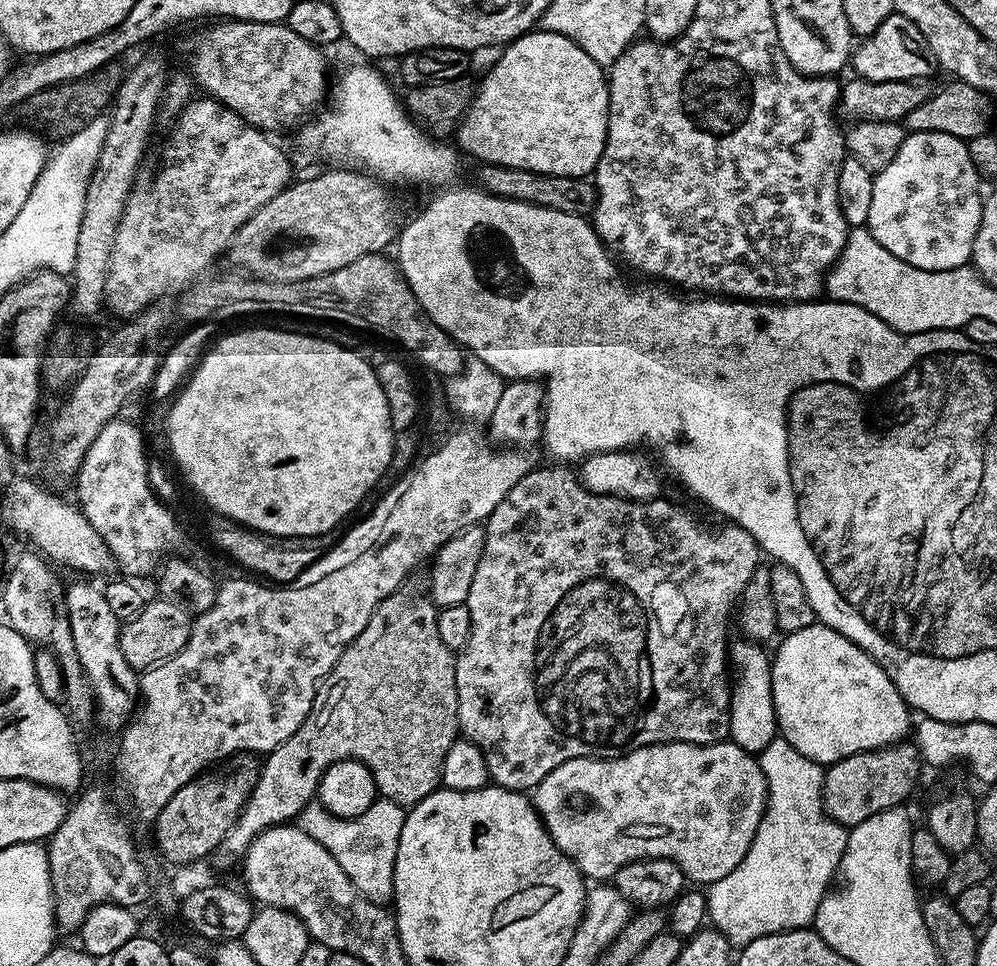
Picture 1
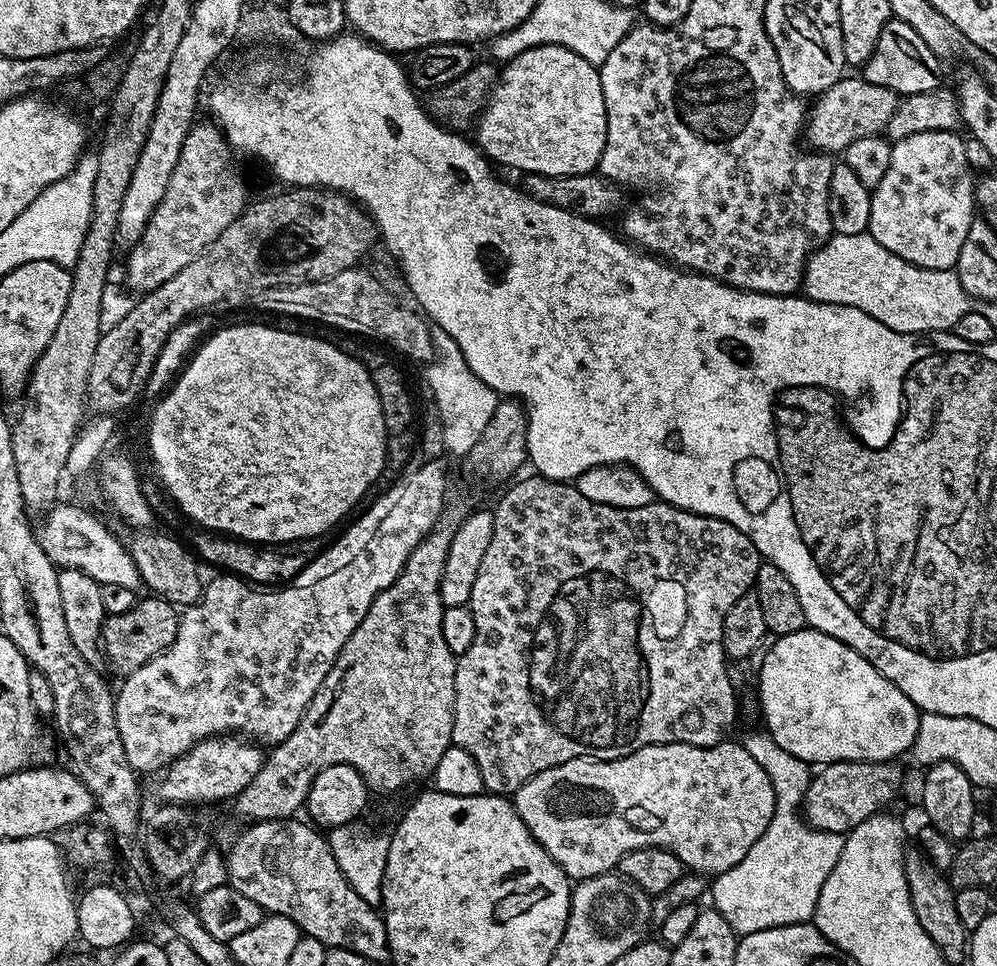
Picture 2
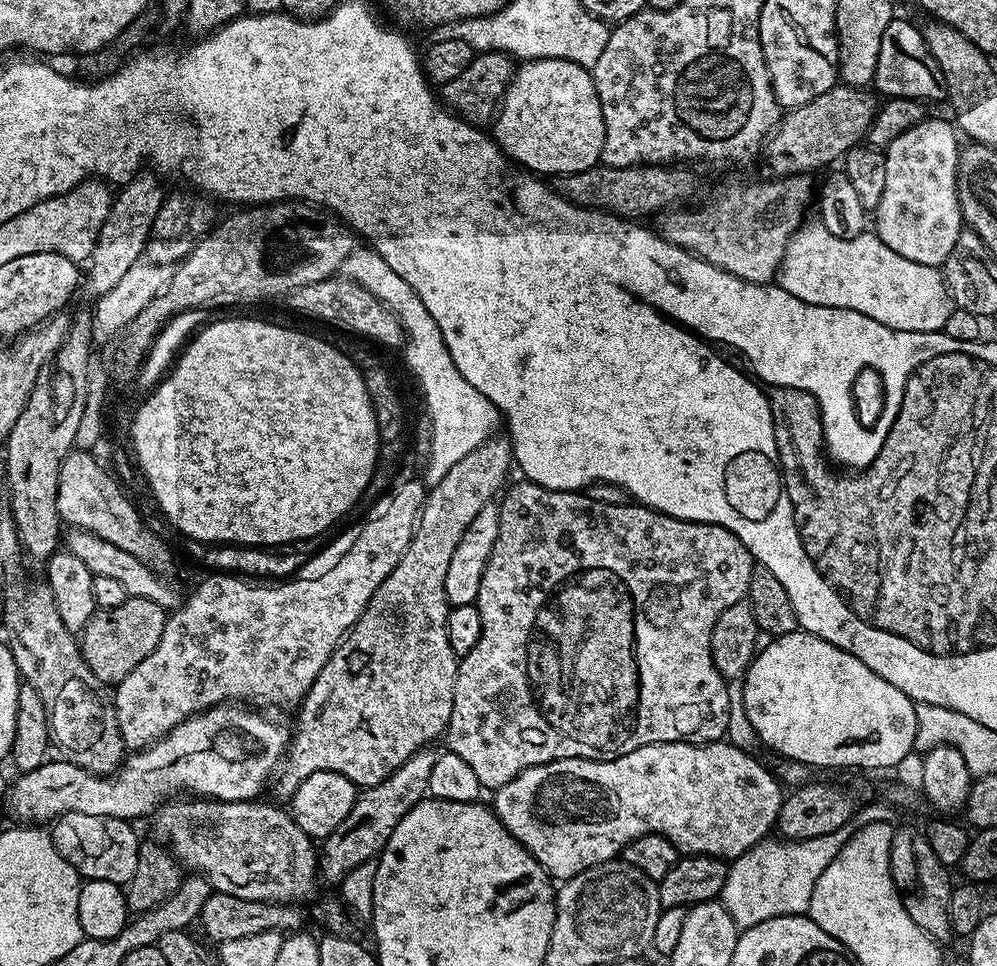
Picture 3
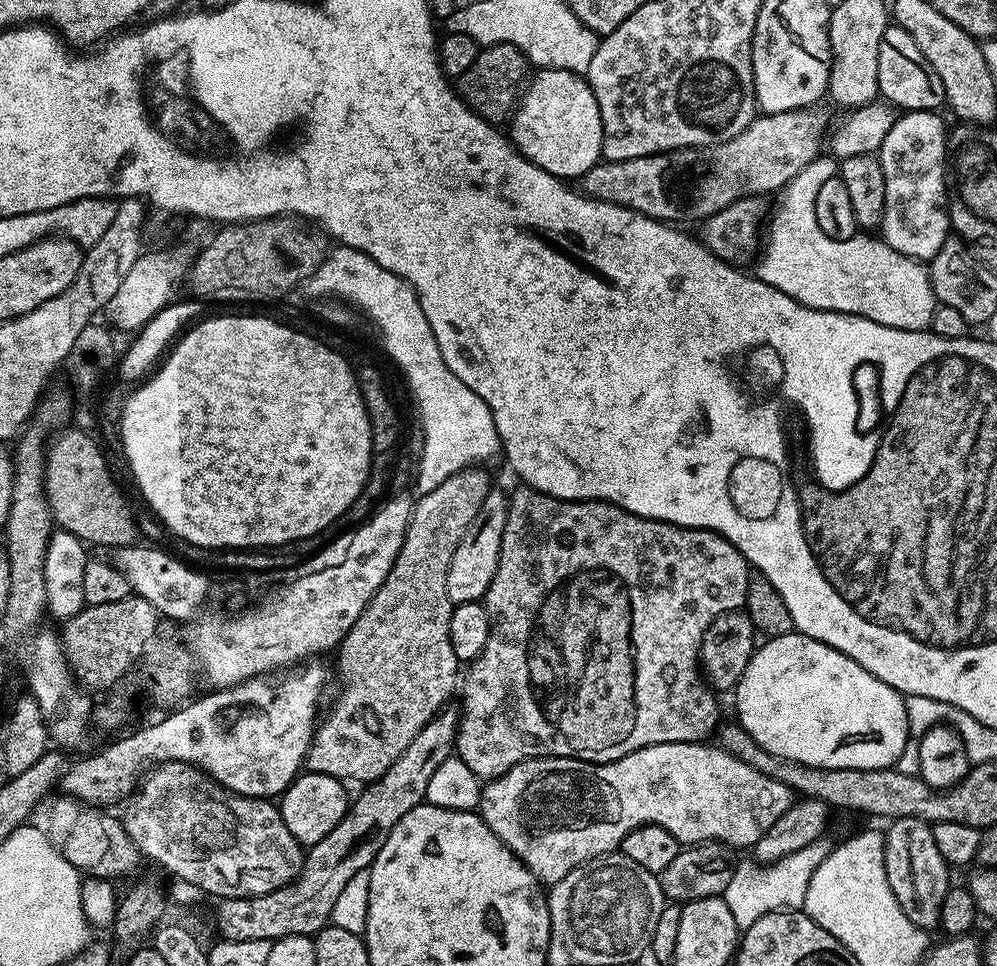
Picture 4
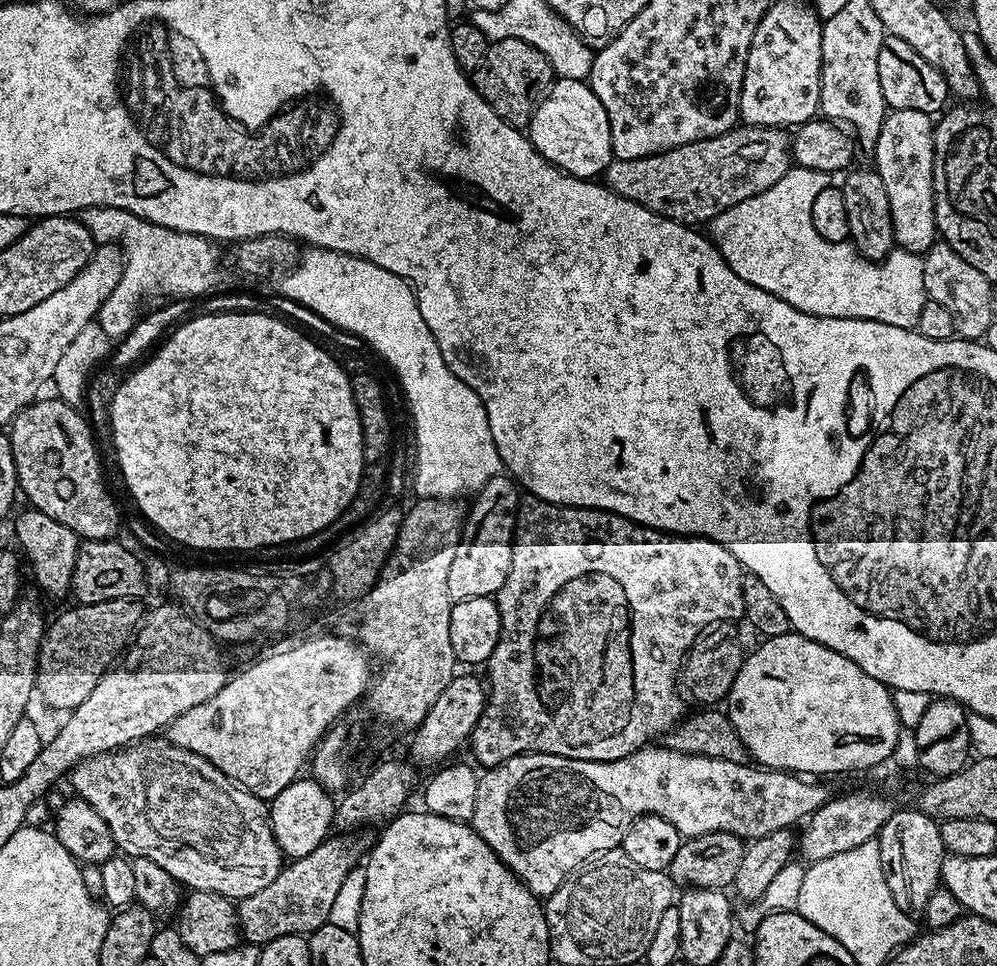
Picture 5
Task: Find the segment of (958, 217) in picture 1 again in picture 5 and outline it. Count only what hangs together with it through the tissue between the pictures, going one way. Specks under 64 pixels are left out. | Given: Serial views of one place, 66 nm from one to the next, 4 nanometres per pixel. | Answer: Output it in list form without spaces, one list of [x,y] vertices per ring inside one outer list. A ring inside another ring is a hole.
[[[892,110],[885,115],[874,145],[874,169],[886,186],[890,218],[893,220],[893,238],[899,247],[917,254],[927,252],[938,240],[932,186],[933,127],[933,117],[922,110]]]

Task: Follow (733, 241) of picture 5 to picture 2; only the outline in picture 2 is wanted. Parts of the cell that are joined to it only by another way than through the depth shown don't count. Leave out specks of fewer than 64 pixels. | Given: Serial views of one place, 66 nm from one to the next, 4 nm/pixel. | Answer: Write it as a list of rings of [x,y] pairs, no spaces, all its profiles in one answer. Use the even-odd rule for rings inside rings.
[[[868,232],[833,235],[827,244],[821,244],[804,266],[802,292],[823,304],[854,306],[895,332],[945,331],[950,324],[948,296],[956,299],[957,309],[967,309],[970,304],[955,271],[914,266],[898,254],[890,254]]]

